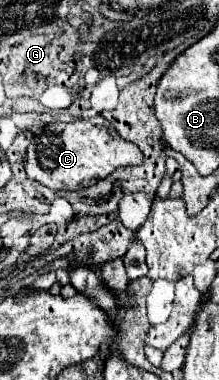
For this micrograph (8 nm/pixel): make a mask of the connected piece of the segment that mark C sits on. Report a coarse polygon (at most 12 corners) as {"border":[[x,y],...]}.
{"border":[[103,116],[51,122],[27,176],[81,190],[143,154]]}

